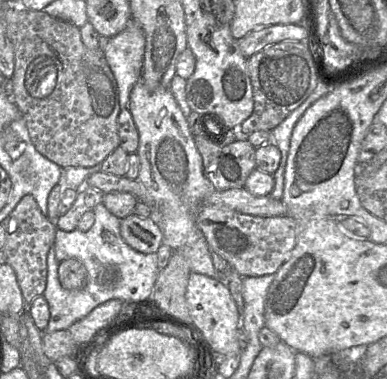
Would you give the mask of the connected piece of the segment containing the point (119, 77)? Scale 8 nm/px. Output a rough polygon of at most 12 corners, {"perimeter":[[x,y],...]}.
{"perimeter":[[128,22],[110,38],[105,59],[121,109],[141,78],[145,35]]}

